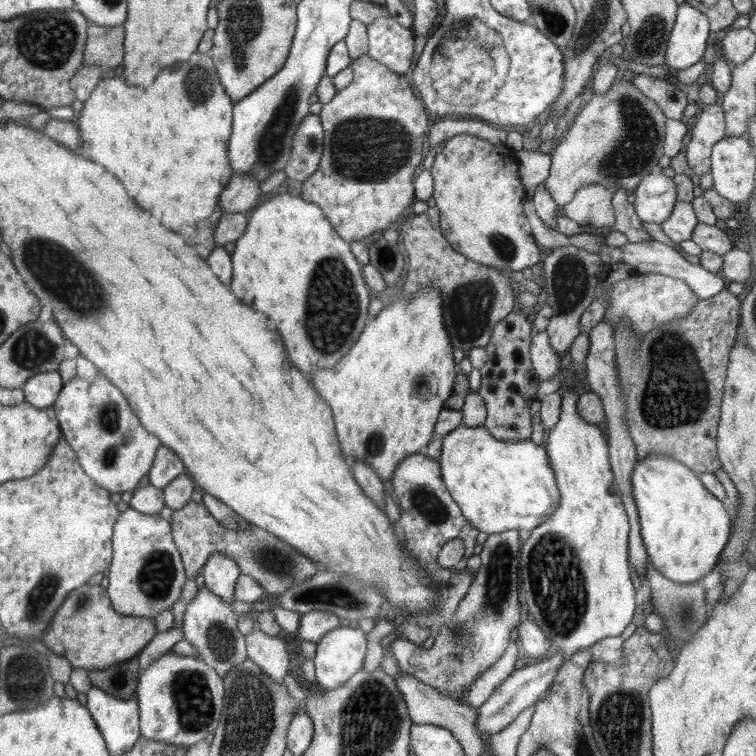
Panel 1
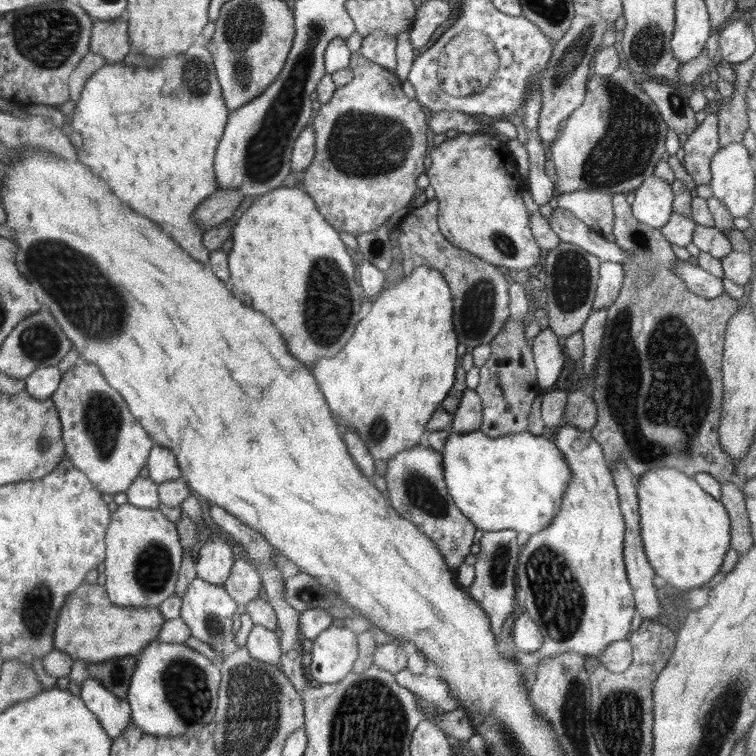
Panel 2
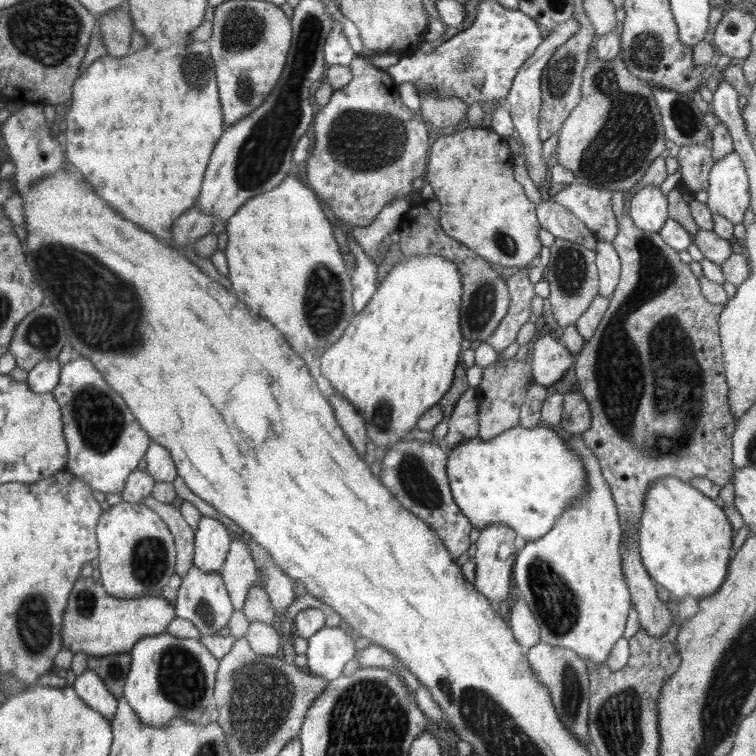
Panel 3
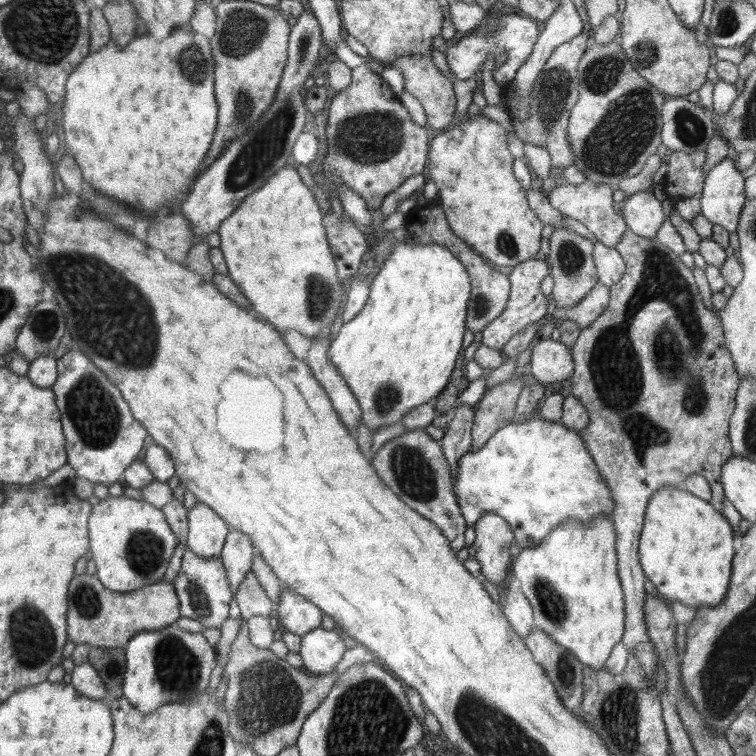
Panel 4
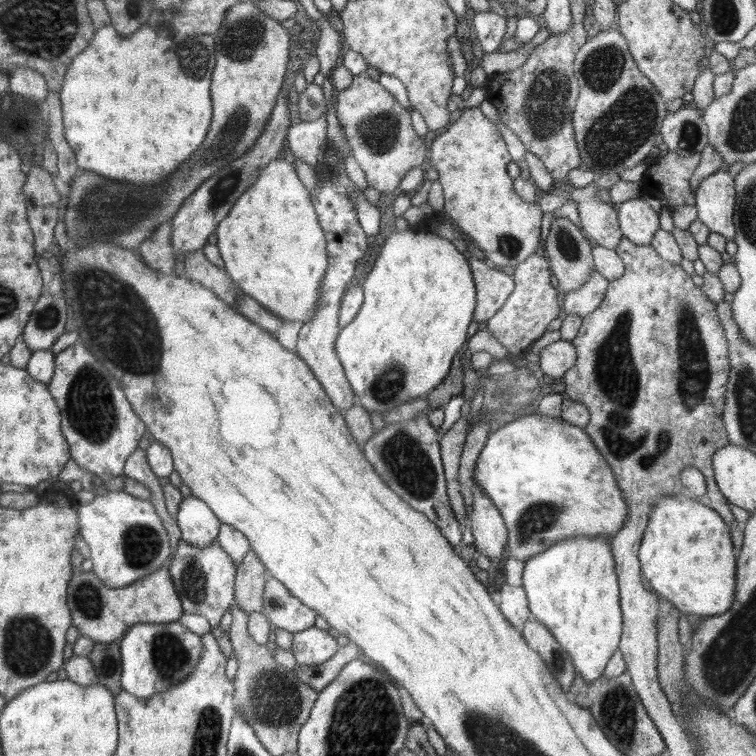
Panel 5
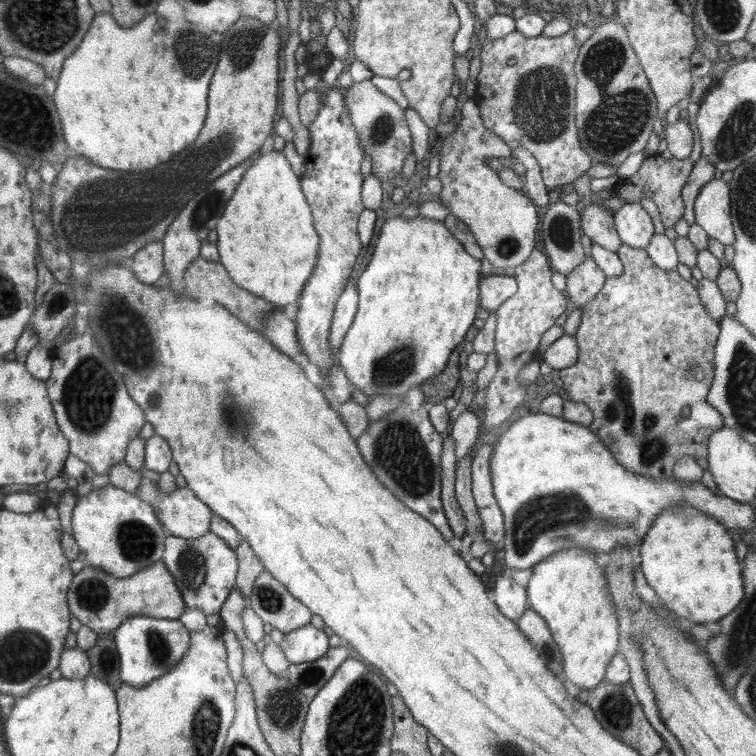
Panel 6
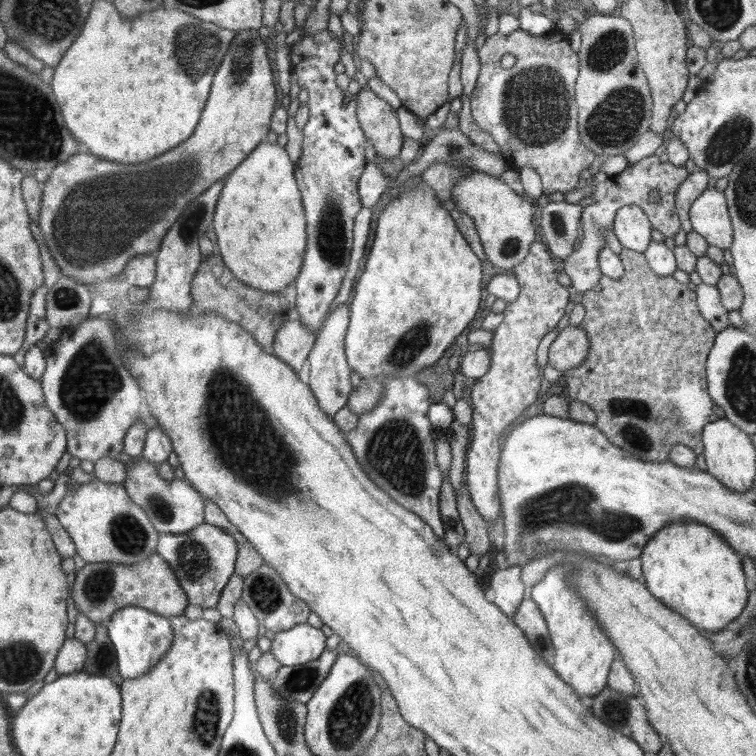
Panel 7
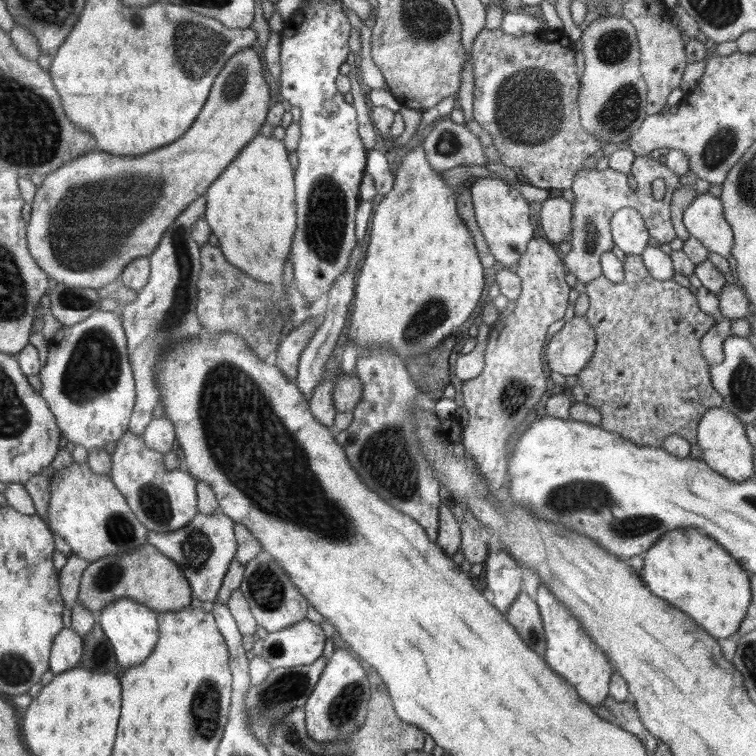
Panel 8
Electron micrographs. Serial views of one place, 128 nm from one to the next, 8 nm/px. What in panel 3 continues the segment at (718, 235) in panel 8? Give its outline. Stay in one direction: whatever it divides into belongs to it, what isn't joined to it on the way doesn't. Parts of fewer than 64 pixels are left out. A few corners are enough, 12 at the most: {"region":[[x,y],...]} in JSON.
{"region":[[736,152],[712,165],[705,204],[734,225],[751,196]]}

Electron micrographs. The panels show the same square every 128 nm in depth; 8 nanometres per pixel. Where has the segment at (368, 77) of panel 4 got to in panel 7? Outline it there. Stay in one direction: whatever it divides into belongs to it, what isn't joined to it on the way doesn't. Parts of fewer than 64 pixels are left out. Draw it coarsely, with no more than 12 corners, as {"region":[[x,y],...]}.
{"region":[[369,87],[356,116],[376,155],[399,156],[404,134],[396,110]]}

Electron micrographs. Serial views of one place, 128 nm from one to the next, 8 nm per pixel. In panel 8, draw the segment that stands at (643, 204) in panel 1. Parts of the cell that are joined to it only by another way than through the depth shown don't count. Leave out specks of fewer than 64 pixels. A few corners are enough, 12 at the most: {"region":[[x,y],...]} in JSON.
{"region":[[634,208],[617,210],[613,242],[626,255],[641,255],[648,229]]}

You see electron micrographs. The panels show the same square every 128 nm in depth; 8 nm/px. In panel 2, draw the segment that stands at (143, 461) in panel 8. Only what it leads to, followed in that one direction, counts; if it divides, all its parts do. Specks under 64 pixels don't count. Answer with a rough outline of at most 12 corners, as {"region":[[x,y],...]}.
{"region":[[228,538],[198,547],[197,577],[224,586],[235,559]]}

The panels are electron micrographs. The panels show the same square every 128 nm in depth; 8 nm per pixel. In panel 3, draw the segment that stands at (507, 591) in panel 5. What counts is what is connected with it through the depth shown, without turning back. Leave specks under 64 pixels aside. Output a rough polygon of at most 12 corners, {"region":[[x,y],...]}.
{"region":[[518,597],[507,621],[525,650],[540,641],[528,603]]}

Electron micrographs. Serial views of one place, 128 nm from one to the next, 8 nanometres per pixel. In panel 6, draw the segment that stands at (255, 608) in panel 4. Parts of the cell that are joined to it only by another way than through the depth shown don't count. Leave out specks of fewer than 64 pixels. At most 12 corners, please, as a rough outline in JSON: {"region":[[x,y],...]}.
{"region":[[239,535],[235,586],[249,600],[256,577],[265,569]]}

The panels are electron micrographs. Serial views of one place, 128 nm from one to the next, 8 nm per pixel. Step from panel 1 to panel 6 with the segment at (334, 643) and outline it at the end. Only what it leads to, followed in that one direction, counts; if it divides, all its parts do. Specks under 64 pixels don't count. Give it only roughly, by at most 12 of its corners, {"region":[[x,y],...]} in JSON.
{"region":[[308,623],[284,633],[279,646],[290,664],[324,656],[322,629]]}

